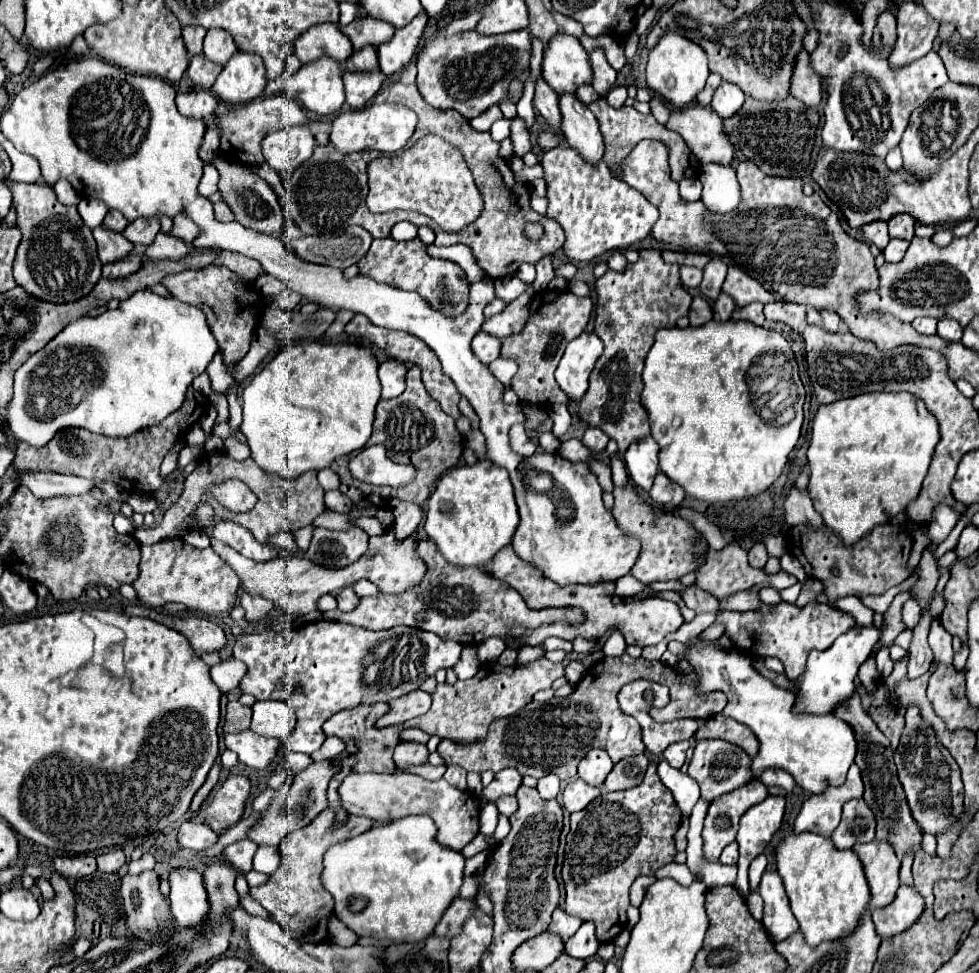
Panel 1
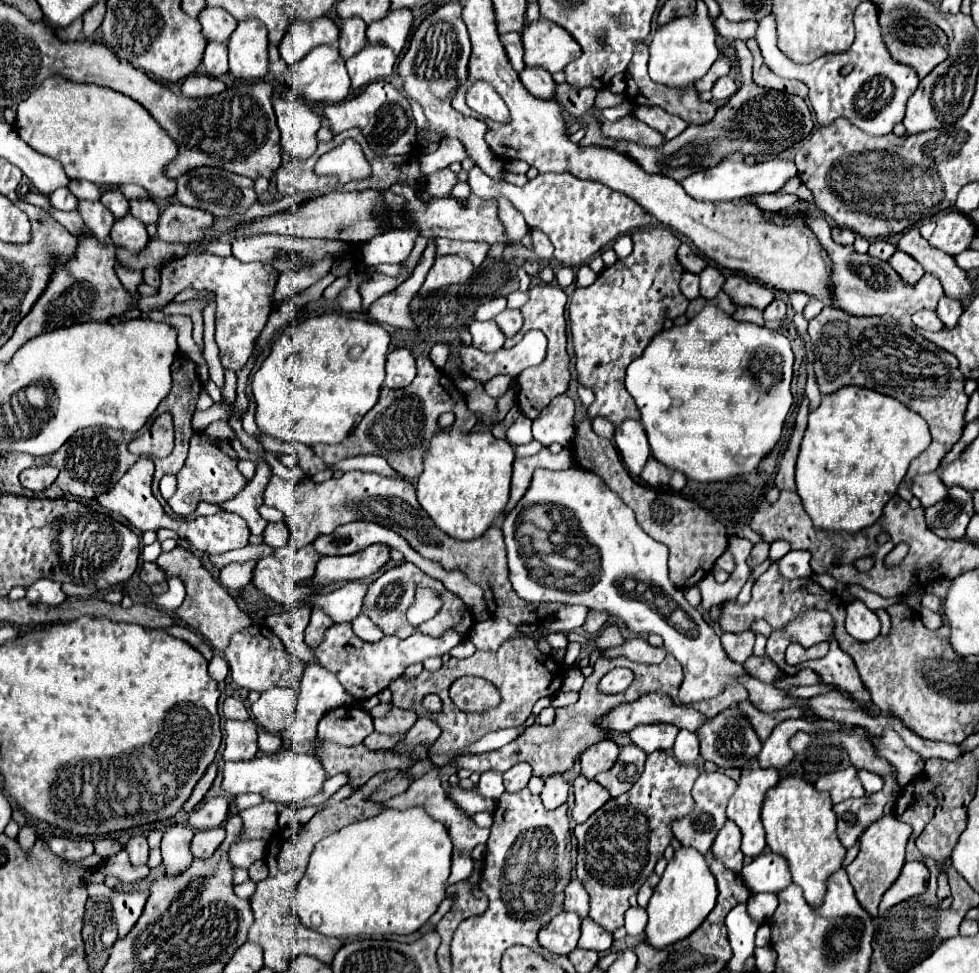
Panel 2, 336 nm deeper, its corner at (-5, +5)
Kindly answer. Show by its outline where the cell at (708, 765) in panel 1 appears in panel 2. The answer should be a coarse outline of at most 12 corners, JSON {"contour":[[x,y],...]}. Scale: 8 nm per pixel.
{"contour":[[737,707],[697,731],[701,757],[739,769],[761,751]]}

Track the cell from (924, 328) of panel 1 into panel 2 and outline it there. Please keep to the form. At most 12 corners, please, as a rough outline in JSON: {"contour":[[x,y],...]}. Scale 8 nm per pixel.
{"contour":[[917,311],[915,327],[941,331],[945,327],[935,311]]}

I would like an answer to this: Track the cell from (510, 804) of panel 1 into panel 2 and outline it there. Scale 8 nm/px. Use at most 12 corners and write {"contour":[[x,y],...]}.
{"contour":[[501,773],[481,775],[477,789],[497,801],[505,791]]}

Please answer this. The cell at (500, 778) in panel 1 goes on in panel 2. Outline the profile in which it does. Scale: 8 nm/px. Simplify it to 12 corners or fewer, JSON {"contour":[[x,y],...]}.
{"contour":[[517,763],[503,773],[507,793],[517,793],[531,779],[531,765]]}

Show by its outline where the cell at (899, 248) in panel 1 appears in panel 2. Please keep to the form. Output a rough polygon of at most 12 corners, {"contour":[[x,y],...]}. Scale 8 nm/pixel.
{"contour":[[895,251],[889,265],[901,281],[913,287],[925,273],[903,251]]}

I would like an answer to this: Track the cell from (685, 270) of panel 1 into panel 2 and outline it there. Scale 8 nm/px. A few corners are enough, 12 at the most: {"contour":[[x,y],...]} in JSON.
{"contour":[[683,273],[681,293],[691,301],[699,297],[699,275]]}

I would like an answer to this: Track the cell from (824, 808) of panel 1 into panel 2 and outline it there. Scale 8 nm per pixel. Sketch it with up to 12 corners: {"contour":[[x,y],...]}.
{"contour":[[855,767],[833,771],[817,781],[817,791],[833,803],[863,797]]}

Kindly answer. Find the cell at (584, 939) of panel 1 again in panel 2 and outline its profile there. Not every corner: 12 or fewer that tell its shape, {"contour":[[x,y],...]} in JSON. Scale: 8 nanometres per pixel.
{"contour":[[591,919],[581,925],[581,949],[609,951],[613,933]]}

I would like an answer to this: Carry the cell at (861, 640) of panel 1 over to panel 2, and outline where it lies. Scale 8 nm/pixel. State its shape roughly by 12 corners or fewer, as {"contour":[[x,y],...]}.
{"contour":[[855,599],[845,605],[845,629],[857,641],[879,635],[877,615]]}

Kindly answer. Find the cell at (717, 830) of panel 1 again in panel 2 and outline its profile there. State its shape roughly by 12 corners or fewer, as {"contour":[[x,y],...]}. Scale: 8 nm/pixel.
{"contour":[[701,773],[693,811],[671,827],[683,847],[703,855],[727,821],[735,781]]}

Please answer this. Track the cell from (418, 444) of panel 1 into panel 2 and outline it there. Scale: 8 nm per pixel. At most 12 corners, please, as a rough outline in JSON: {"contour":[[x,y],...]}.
{"contour":[[427,355],[323,461],[381,455],[403,477],[423,471],[441,413],[471,431],[477,415]]}

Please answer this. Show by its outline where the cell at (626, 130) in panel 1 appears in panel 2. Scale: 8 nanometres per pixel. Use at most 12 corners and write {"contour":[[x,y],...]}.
{"contour":[[627,115],[603,121],[603,135],[647,147],[659,147],[663,137],[643,121]]}

